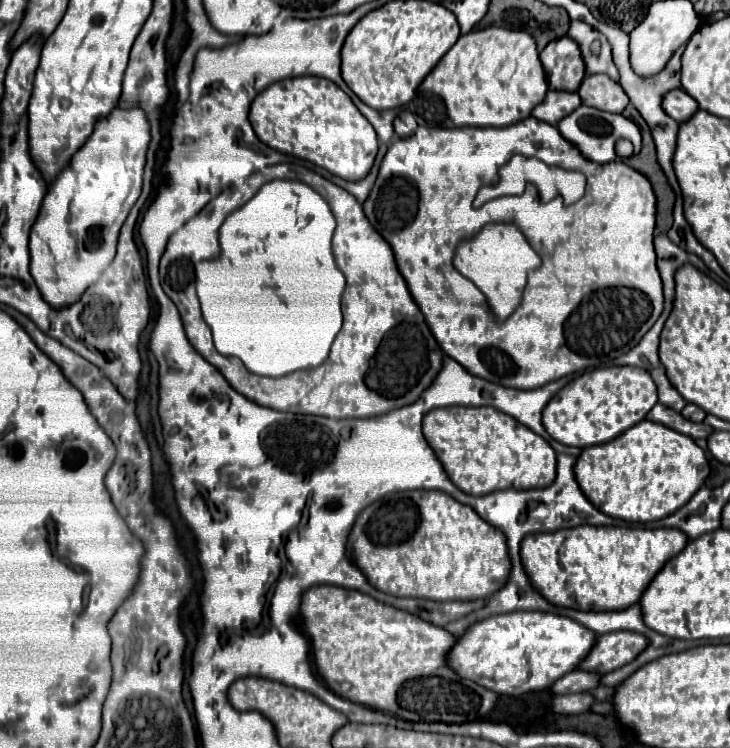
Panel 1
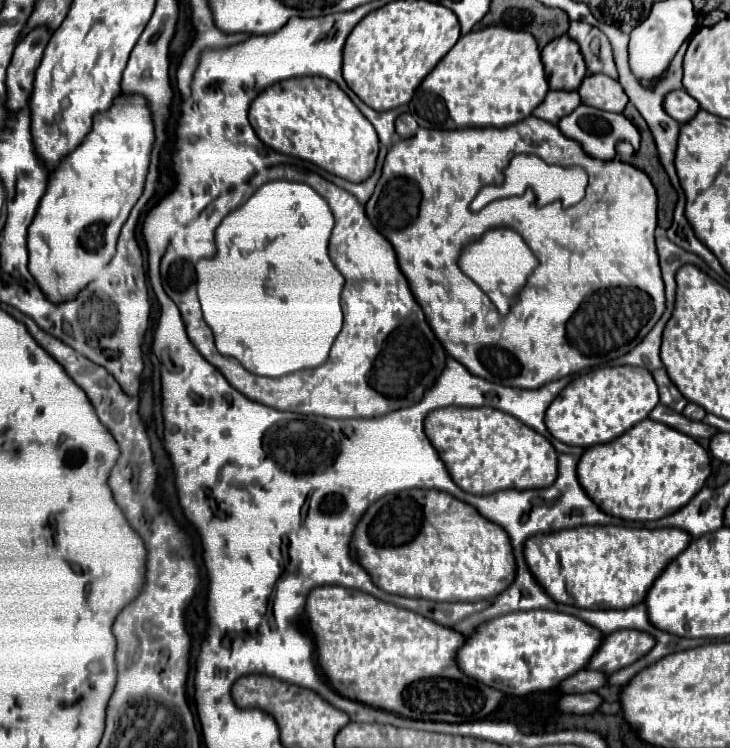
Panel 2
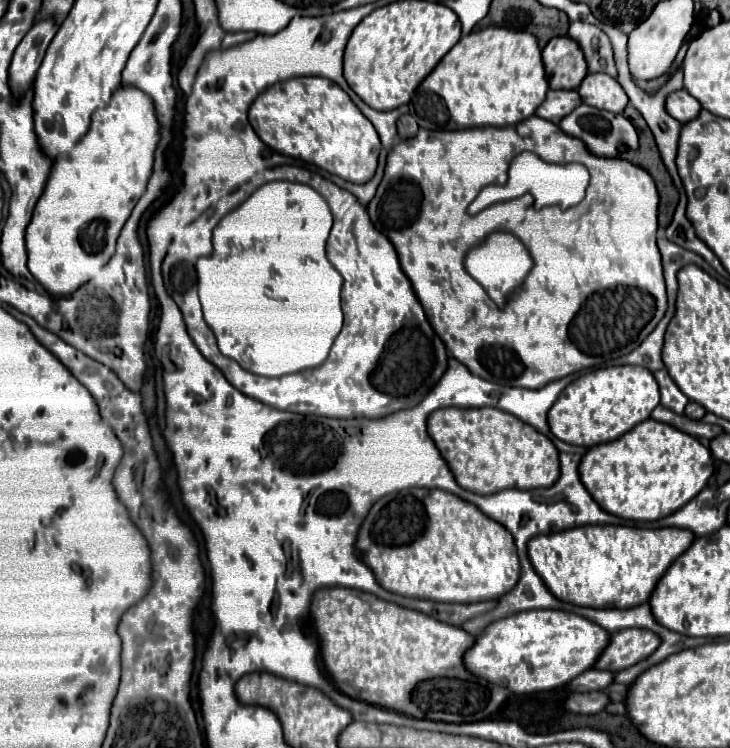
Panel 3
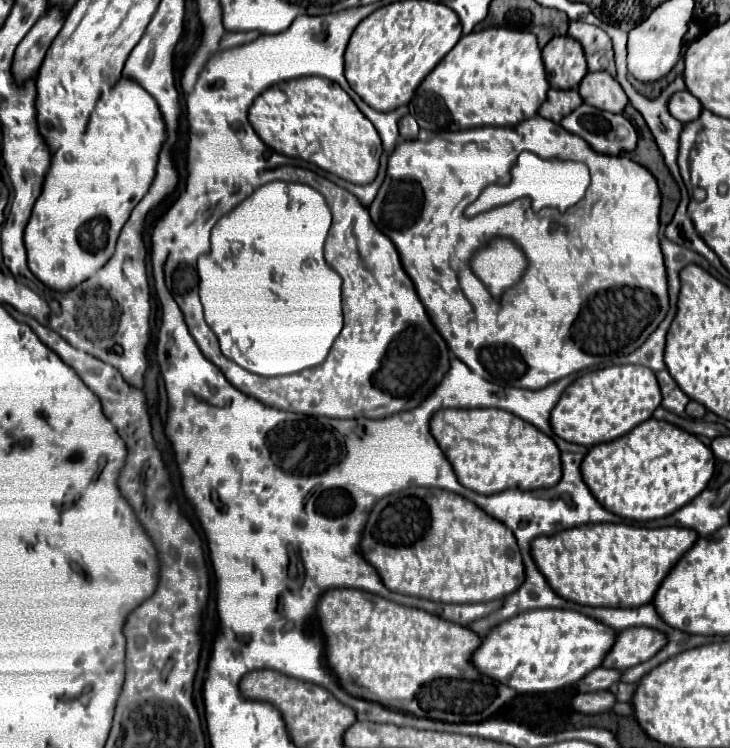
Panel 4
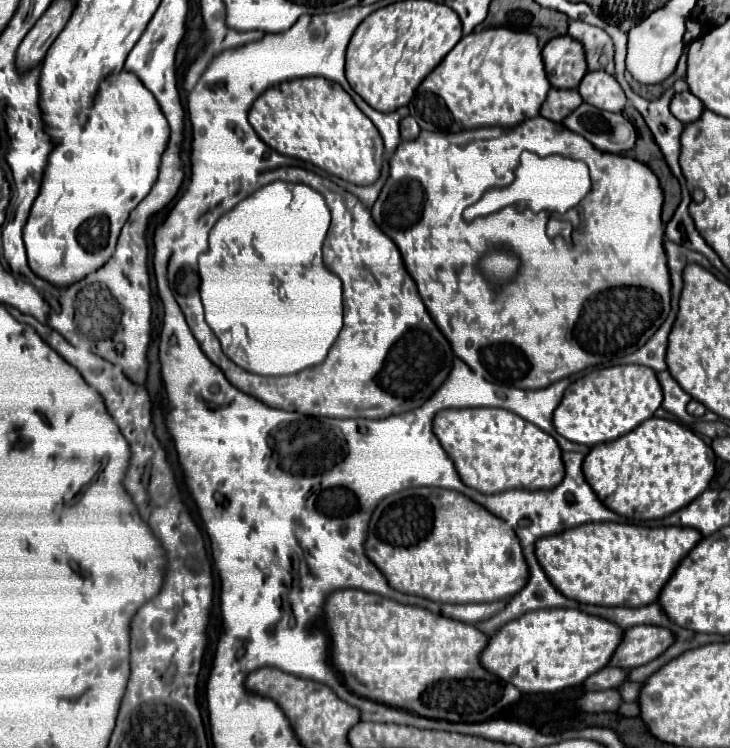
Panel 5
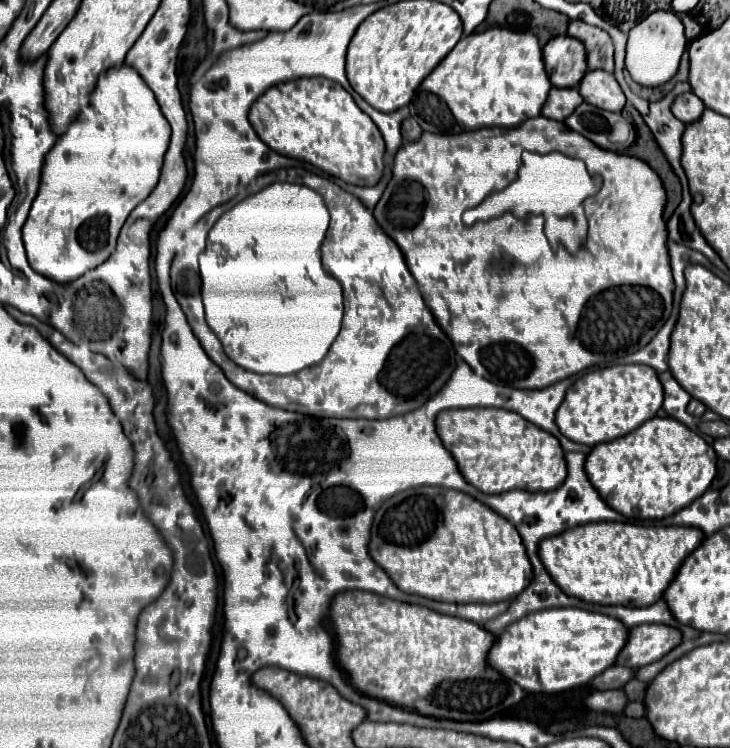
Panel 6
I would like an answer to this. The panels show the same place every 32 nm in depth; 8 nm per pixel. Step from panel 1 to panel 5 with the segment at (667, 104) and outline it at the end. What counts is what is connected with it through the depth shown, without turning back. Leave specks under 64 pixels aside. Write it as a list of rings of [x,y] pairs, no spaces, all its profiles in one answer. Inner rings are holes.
[[[680,92],[680,94],[676,94],[676,96],[672,98],[672,102],[670,102],[670,112],[672,112],[682,124],[688,124],[688,122],[700,118],[702,110],[704,110],[702,102],[700,102],[696,96],[692,96],[690,92]]]

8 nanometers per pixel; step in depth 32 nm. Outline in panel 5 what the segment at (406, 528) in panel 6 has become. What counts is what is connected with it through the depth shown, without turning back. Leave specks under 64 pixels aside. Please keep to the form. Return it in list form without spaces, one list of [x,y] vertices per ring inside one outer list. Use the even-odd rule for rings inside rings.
[[[408,488],[386,496],[370,518],[364,550],[392,588],[434,602],[466,604],[504,600],[528,582],[528,566],[514,530],[480,504],[464,498],[464,494],[442,488]]]

